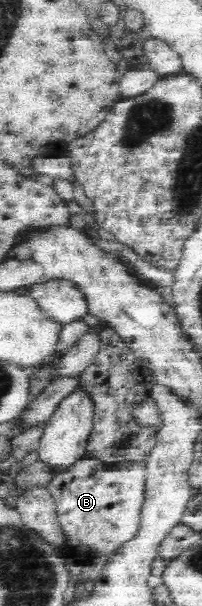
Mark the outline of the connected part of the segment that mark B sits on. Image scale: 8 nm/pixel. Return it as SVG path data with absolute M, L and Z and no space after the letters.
M83 458L71 464L65 471L55 474L47 484L47 491L57 503L58 522L65 534L69 551L75 547L87 547L90 558L105 555L111 557L126 541L133 539L139 529L140 512L144 503L146 462L121 461L119 464L103 464L98 459Z

